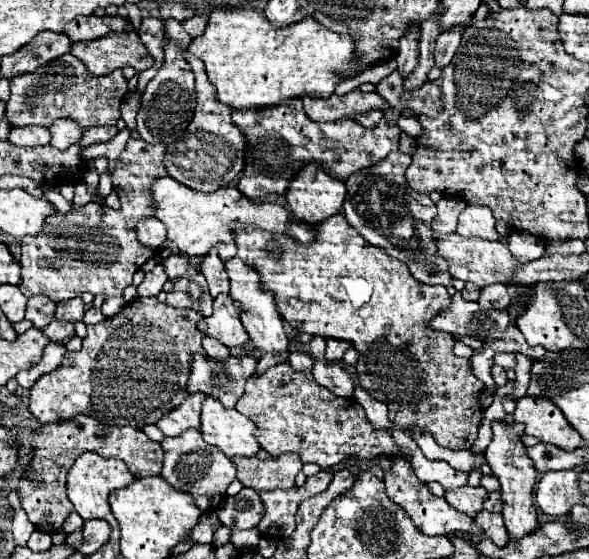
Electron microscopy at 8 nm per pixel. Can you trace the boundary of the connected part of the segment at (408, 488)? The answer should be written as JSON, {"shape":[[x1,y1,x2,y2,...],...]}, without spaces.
{"shape":[[404,458,394,460,392,464,392,472,384,474,384,484,386,484,386,494,388,498,392,498,392,502,396,502,400,508,404,508,404,512,412,518,414,526,428,536,436,536,436,534,482,534,482,530,474,524,474,520,462,512,458,512,456,508,452,508,444,498,434,496,428,486,424,482,420,482,416,478,416,474,412,472,410,464]]}

